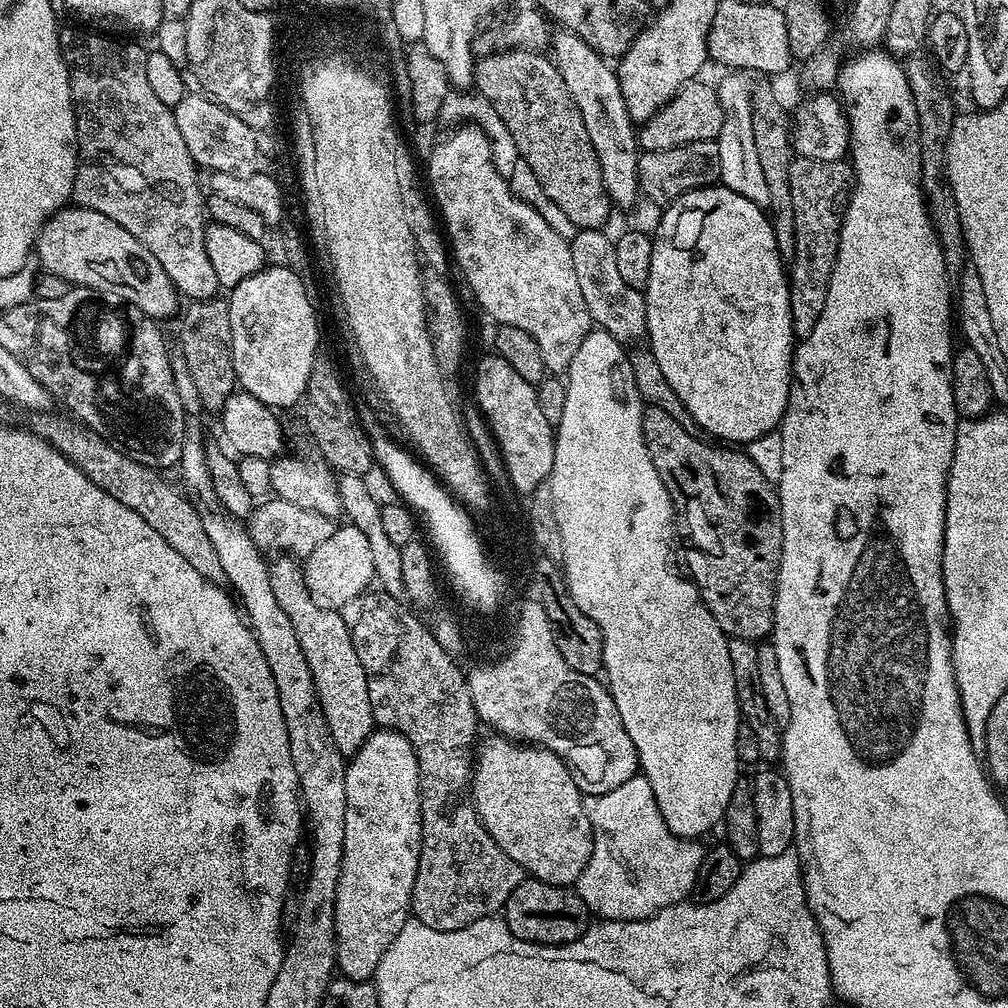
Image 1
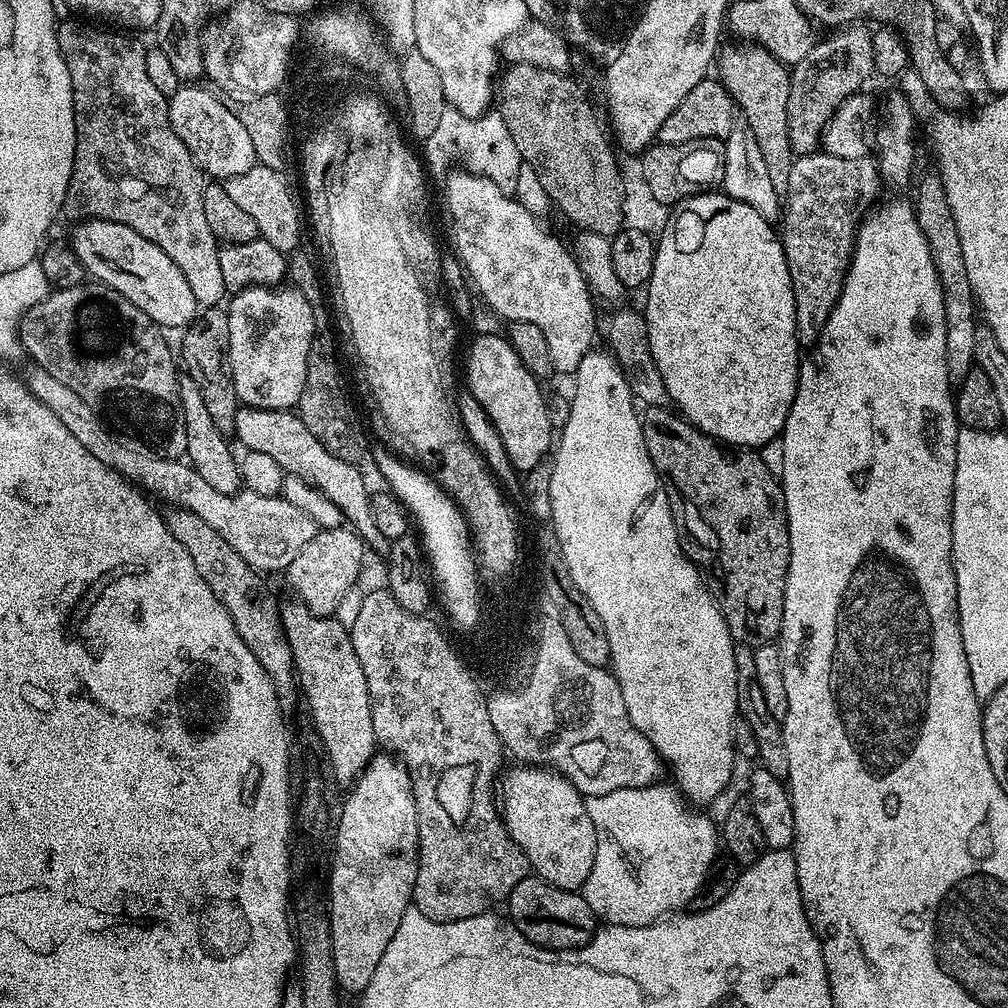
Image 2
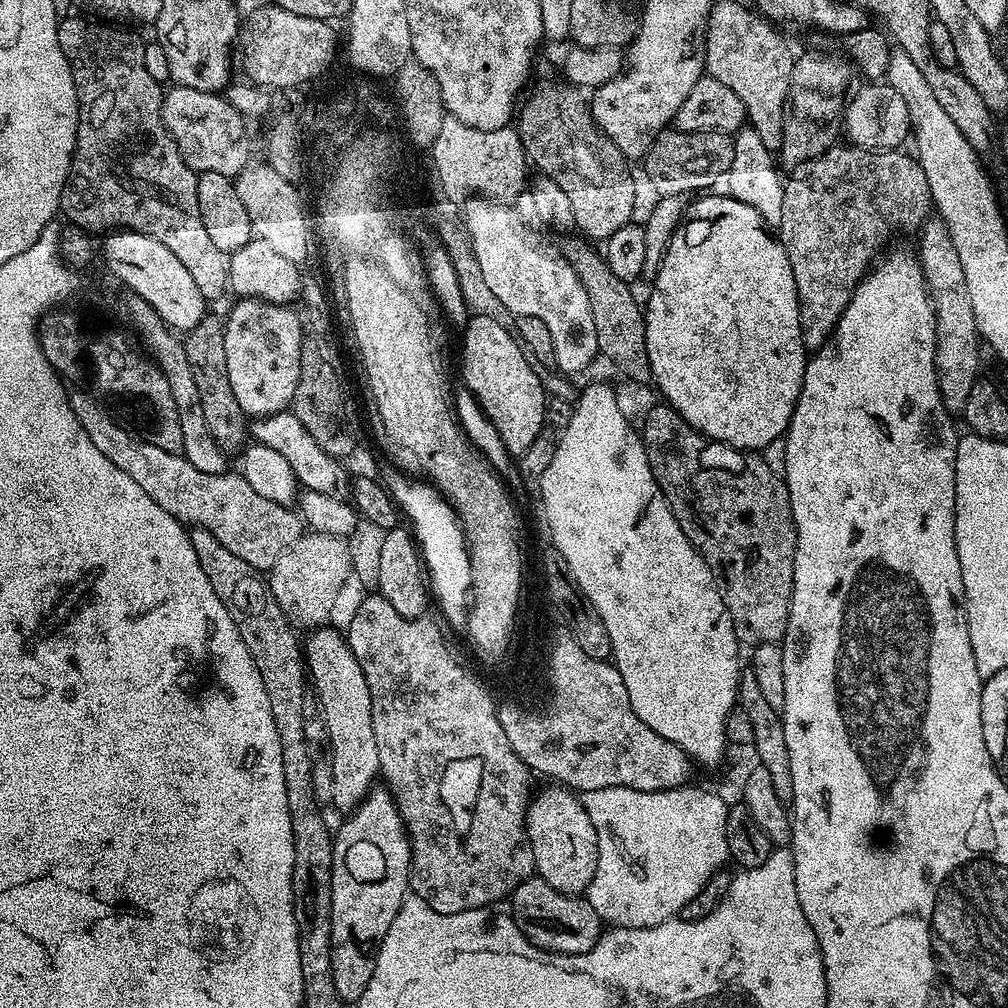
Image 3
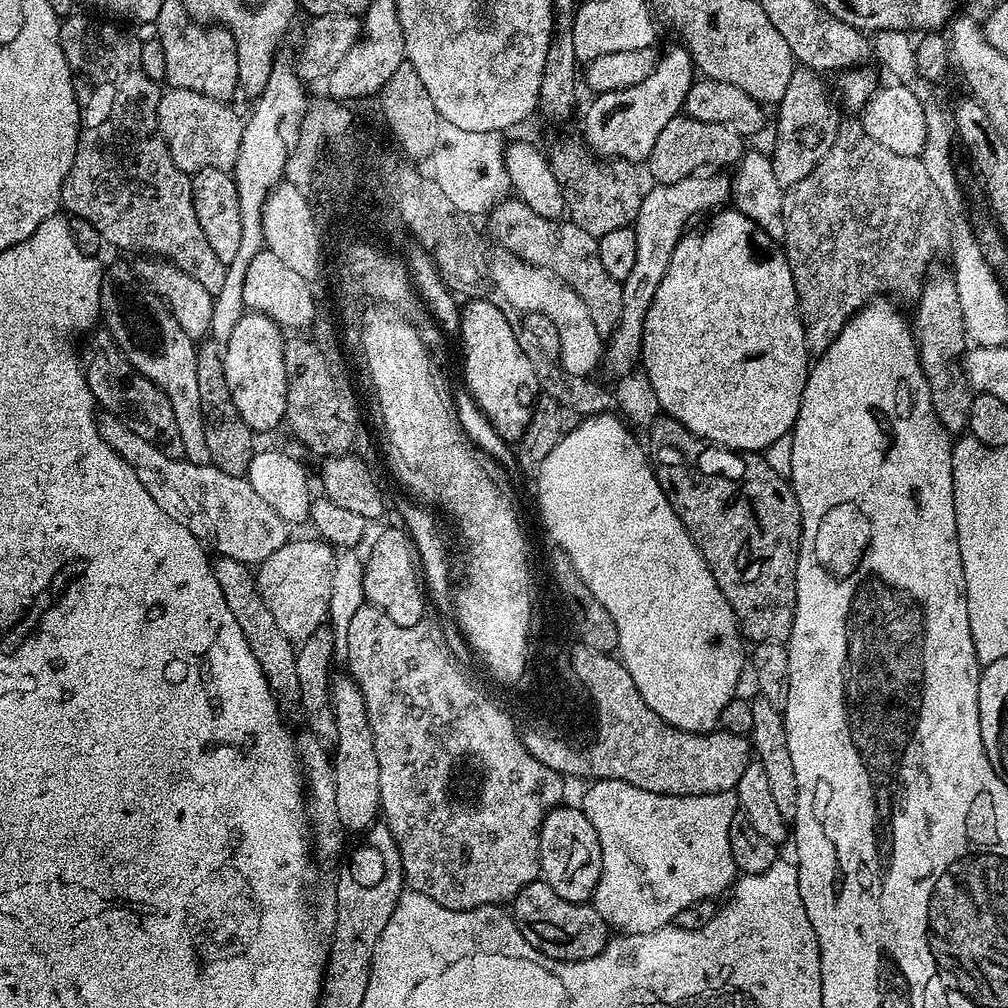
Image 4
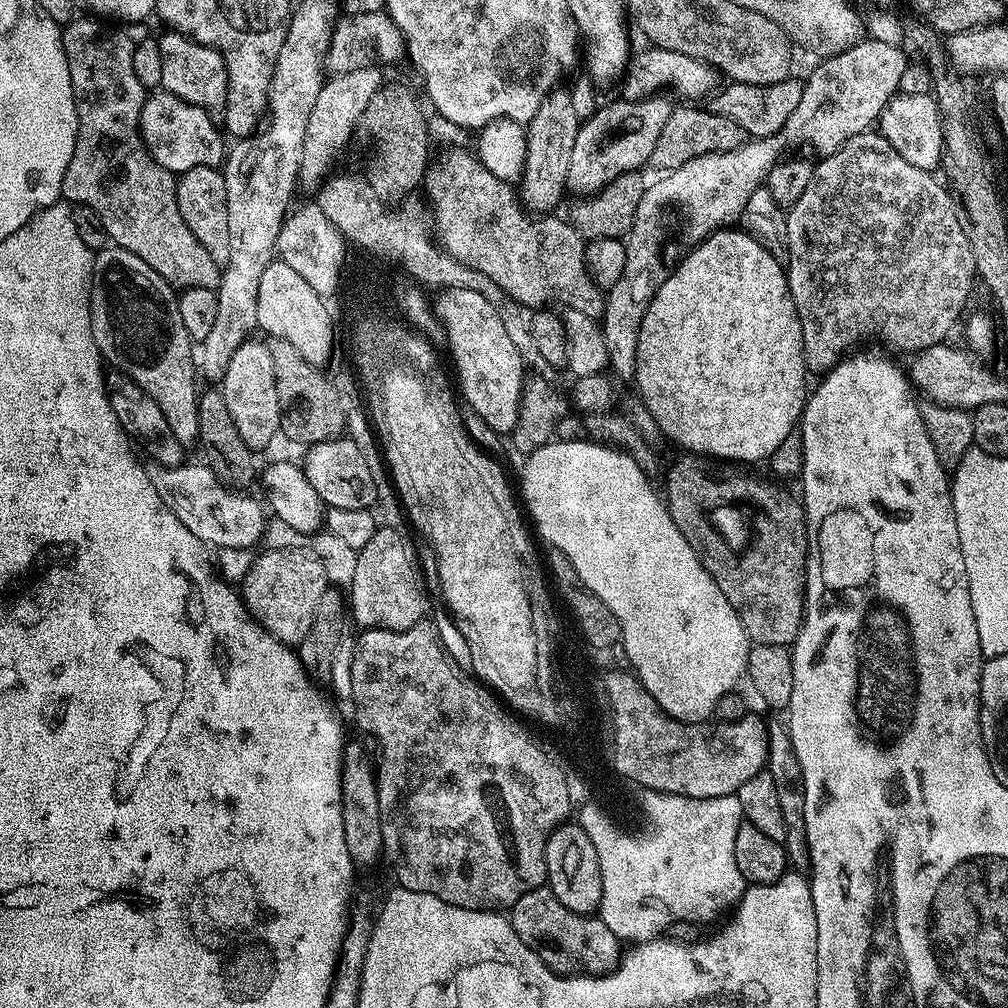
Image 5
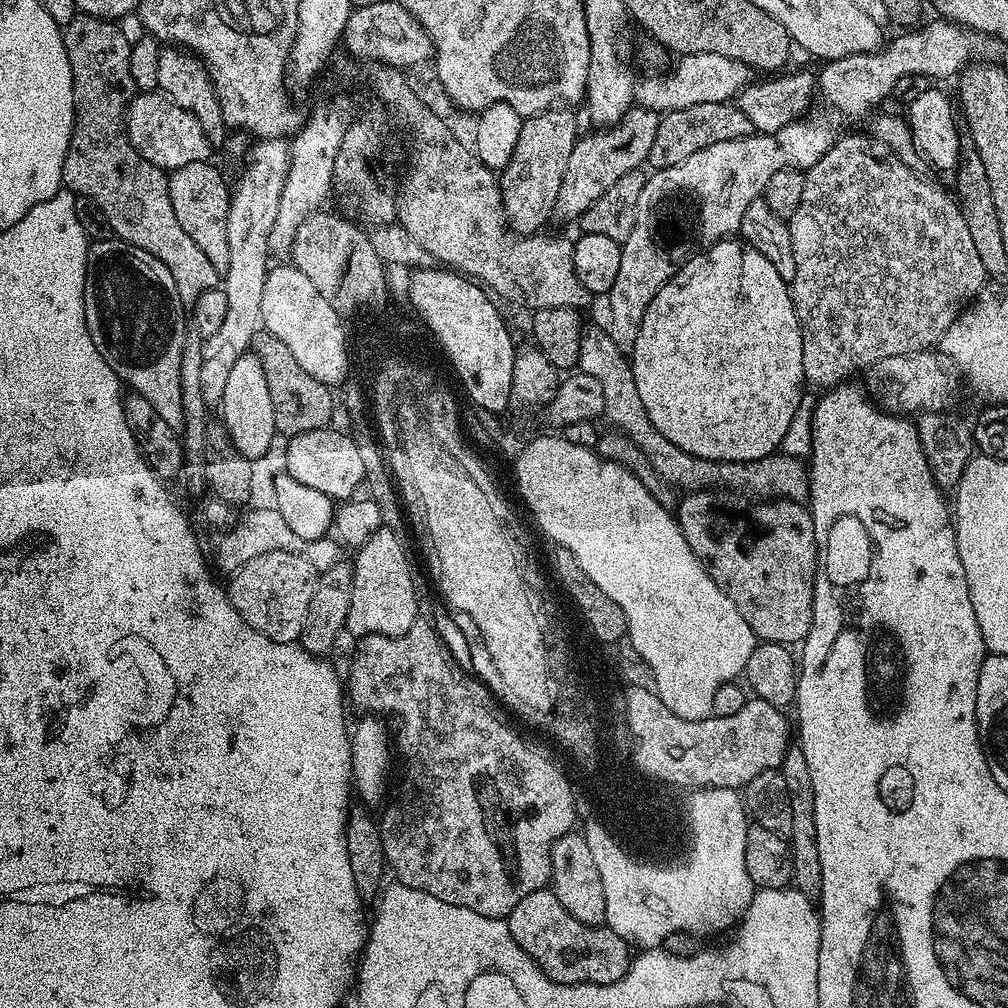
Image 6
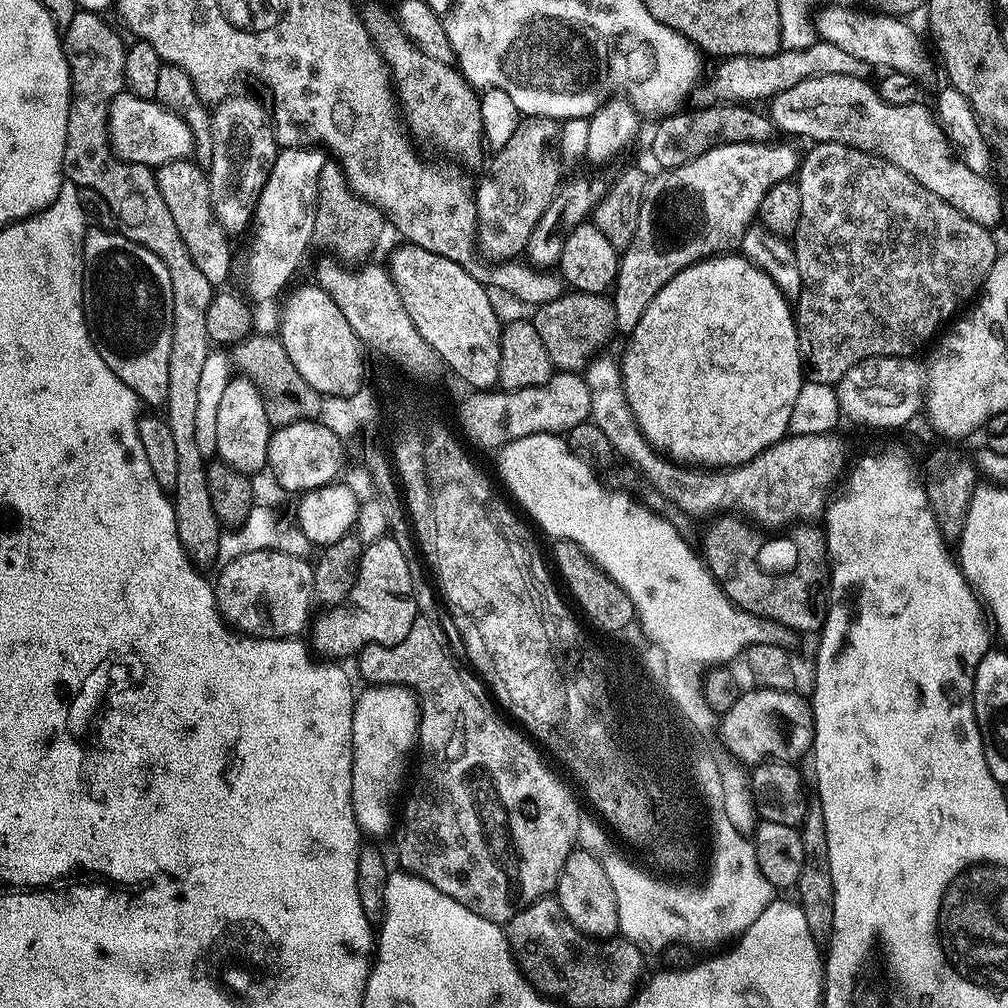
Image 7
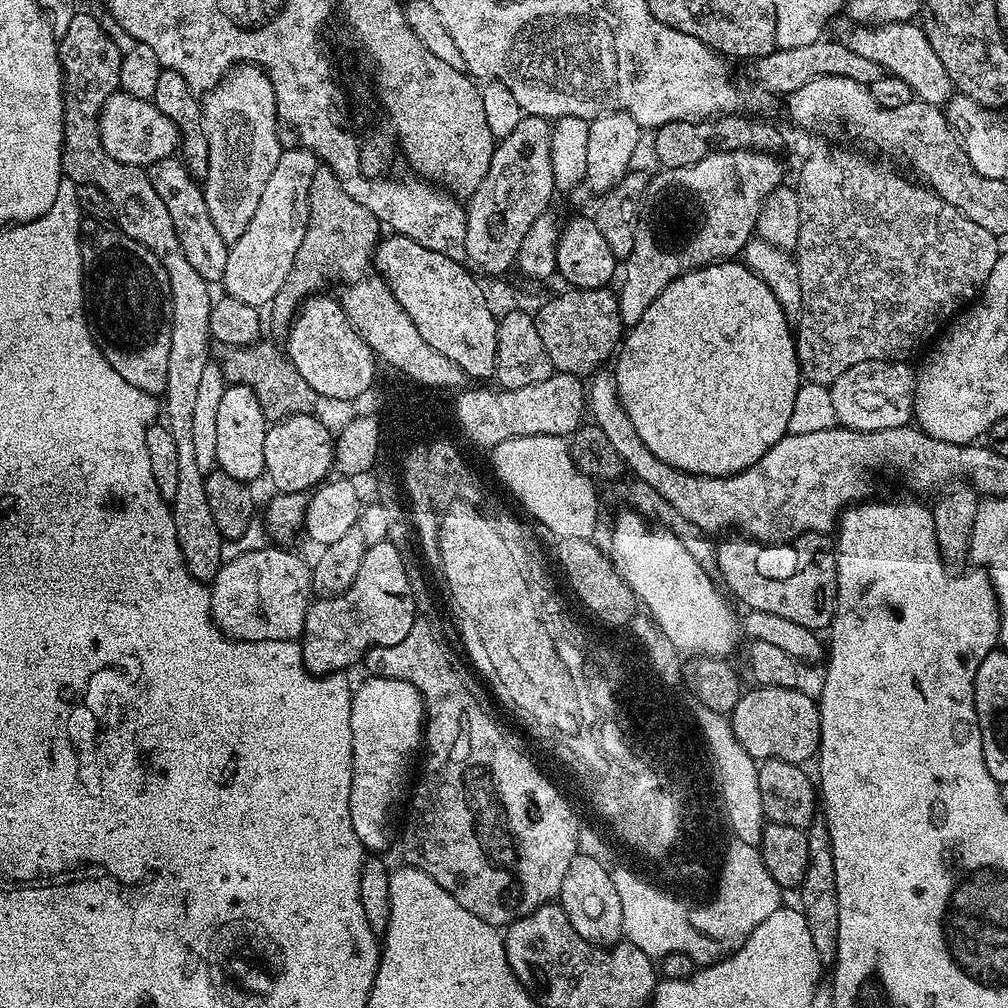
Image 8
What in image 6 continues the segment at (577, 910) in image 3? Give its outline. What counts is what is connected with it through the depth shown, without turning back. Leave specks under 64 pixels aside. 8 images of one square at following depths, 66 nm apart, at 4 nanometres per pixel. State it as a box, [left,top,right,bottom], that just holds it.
[507,886,630,984]

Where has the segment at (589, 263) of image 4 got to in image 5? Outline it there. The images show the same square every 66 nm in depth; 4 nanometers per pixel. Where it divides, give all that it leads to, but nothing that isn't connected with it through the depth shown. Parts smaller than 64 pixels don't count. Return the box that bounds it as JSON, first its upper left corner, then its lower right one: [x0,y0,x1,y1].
[423,152,605,321]

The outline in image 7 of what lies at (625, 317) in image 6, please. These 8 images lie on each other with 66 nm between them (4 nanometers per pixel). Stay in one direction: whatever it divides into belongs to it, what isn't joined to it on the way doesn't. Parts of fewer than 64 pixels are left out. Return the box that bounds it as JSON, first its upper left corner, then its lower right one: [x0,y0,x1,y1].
[610,143,801,333]

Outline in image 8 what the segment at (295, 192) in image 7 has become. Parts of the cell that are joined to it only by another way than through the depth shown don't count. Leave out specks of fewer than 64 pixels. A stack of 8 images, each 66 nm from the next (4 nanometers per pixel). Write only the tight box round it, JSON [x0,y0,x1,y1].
[223,148,318,309]

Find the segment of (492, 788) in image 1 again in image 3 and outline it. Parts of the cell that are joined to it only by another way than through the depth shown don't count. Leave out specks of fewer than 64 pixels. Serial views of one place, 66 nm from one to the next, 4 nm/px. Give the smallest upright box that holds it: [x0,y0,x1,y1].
[524,786,598,896]

